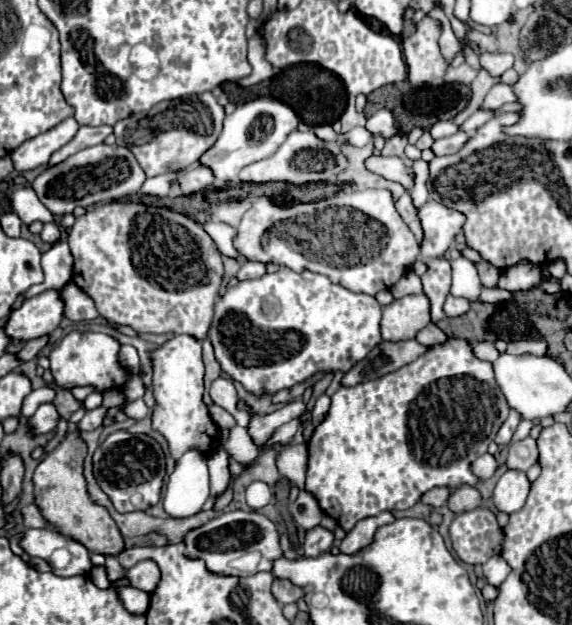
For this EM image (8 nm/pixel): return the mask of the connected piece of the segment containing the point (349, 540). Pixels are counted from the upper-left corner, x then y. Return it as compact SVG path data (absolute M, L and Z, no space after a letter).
M389 511L379 513L377 517L367 517L367 519L359 521L359 523L347 533L347 537L341 541L339 551L341 551L341 553L347 553L347 555L357 553L359 549L363 549L363 547L367 547L367 545L373 543L375 531L377 531L379 527L383 527L383 525L387 525L387 523L393 523L393 521L395 521L395 517L393 517Z

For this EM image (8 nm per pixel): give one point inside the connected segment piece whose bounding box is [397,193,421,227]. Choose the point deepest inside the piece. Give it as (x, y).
(408, 211)

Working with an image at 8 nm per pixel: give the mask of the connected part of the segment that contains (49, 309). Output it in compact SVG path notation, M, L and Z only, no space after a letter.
M61 289L43 291L33 299L25 299L17 311L11 311L11 317L3 331L11 337L13 343L37 339L41 335L49 335L59 327L65 311L65 303L61 299Z

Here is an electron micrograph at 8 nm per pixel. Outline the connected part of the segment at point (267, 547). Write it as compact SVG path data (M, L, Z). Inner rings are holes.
M257 511L223 513L209 523L189 531L183 537L183 543L187 559L203 559L207 571L215 575L247 577L259 571L271 571L271 563L281 557L277 525ZM255 551L259 553L259 559L255 559Z

